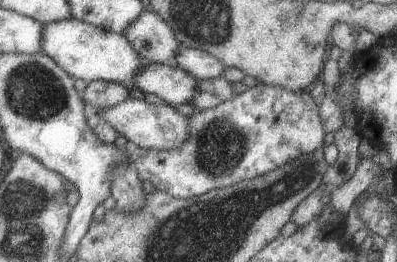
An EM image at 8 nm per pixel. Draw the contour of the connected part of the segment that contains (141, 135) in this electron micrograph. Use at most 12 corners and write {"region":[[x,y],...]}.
{"region":[[129,98],[96,110],[128,142],[154,151],[185,143],[191,118]]}

